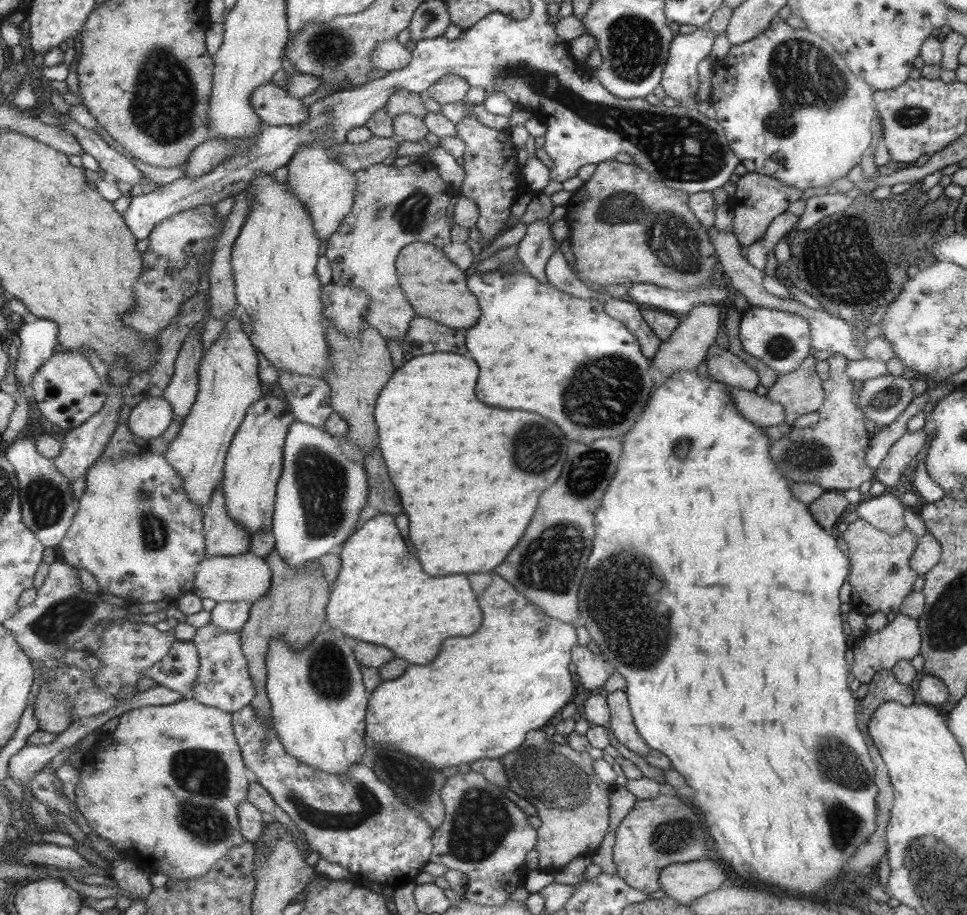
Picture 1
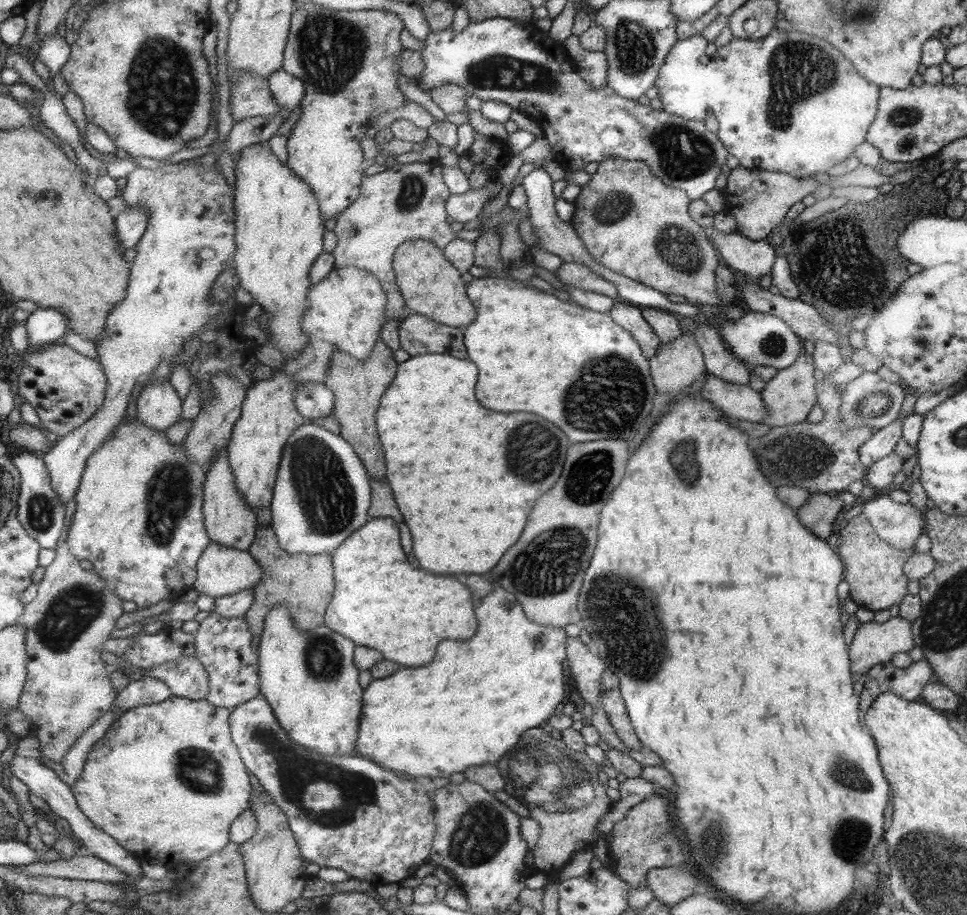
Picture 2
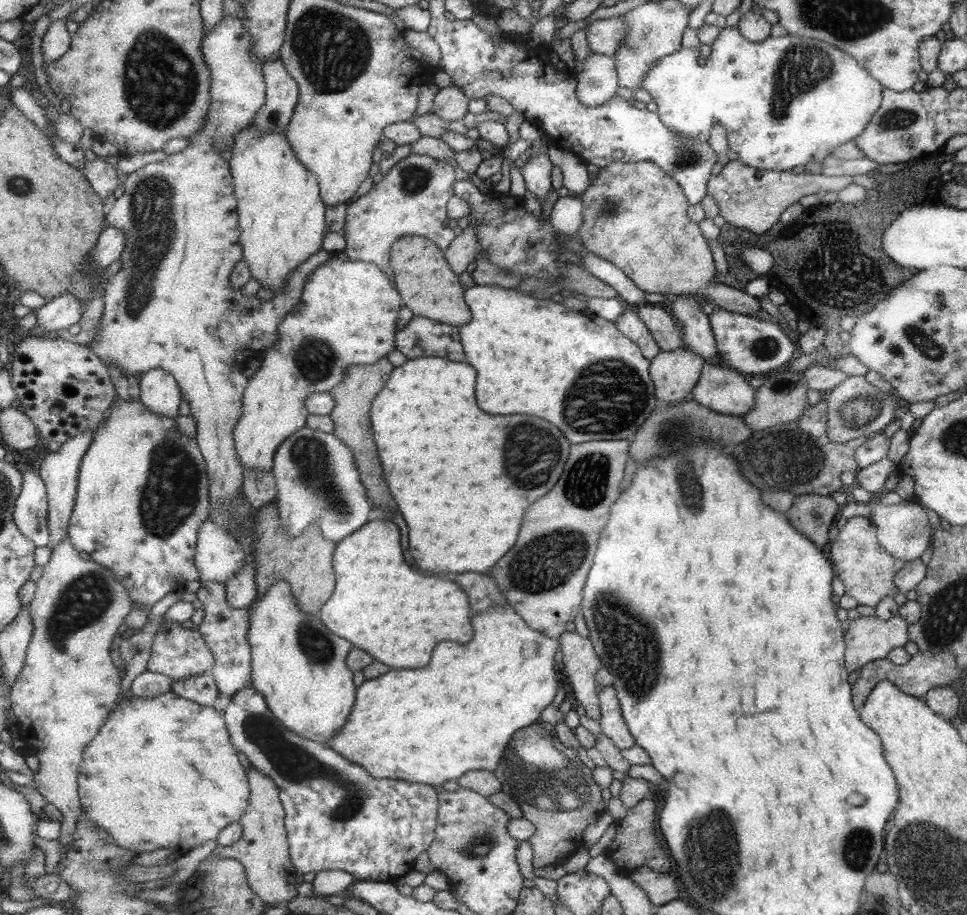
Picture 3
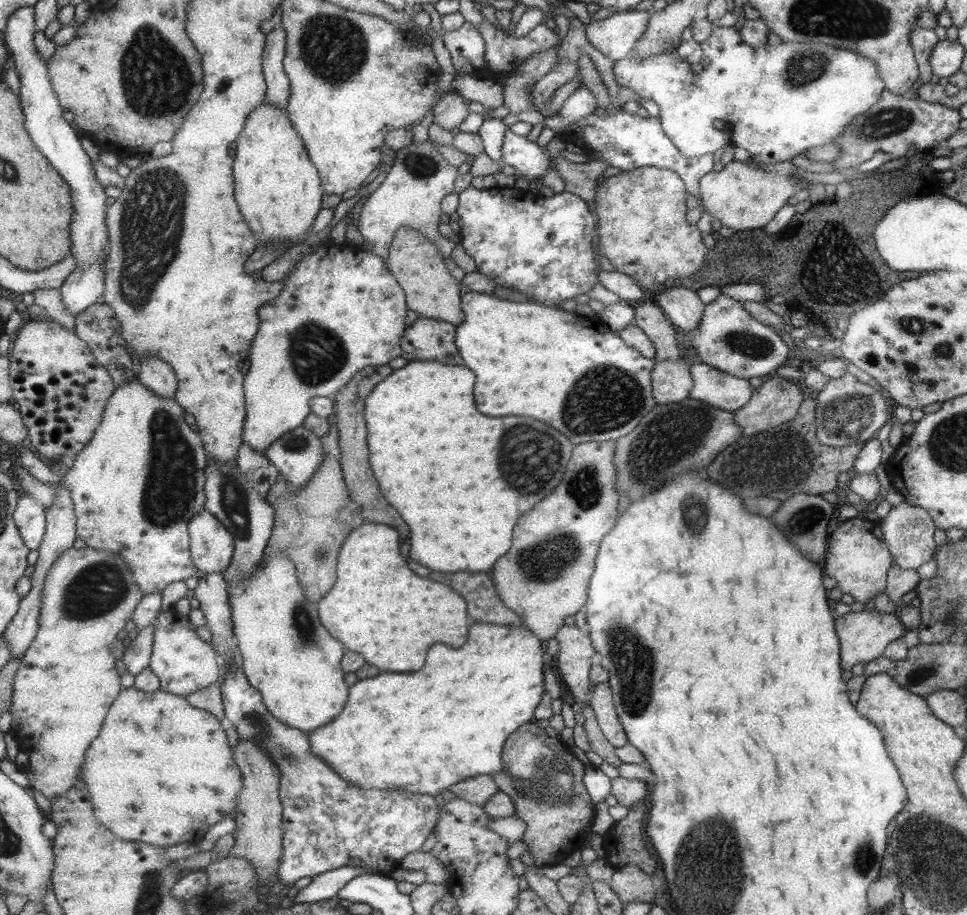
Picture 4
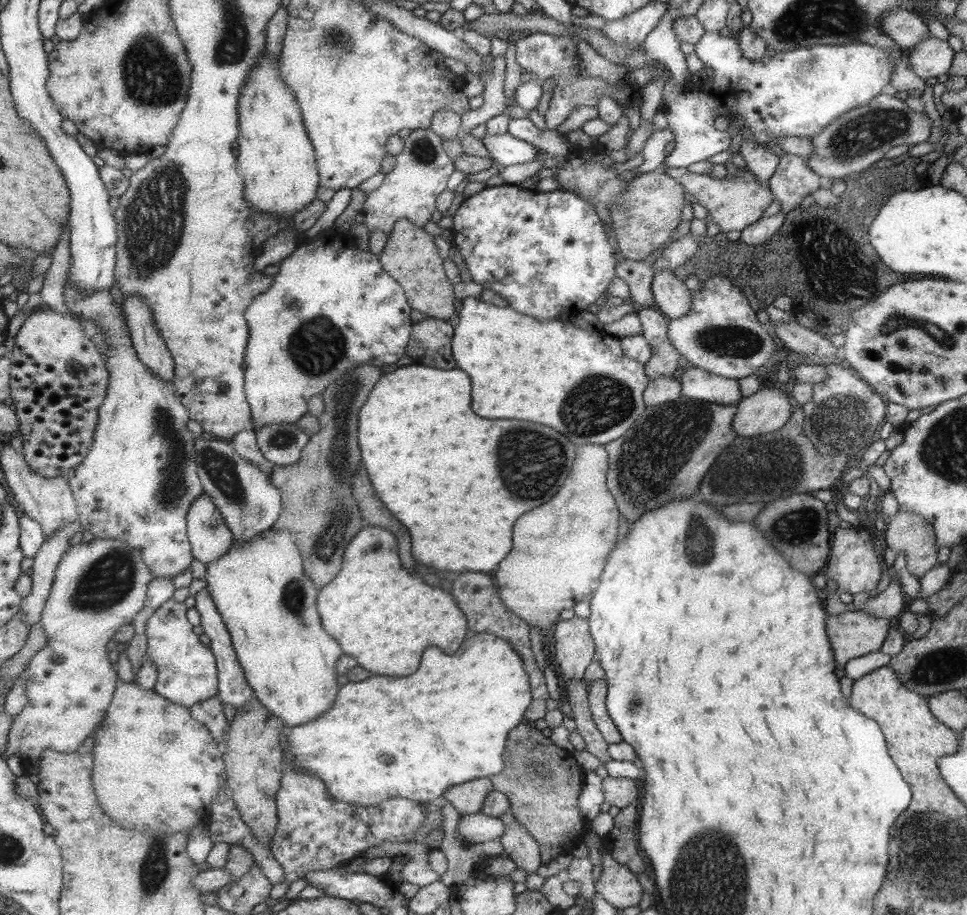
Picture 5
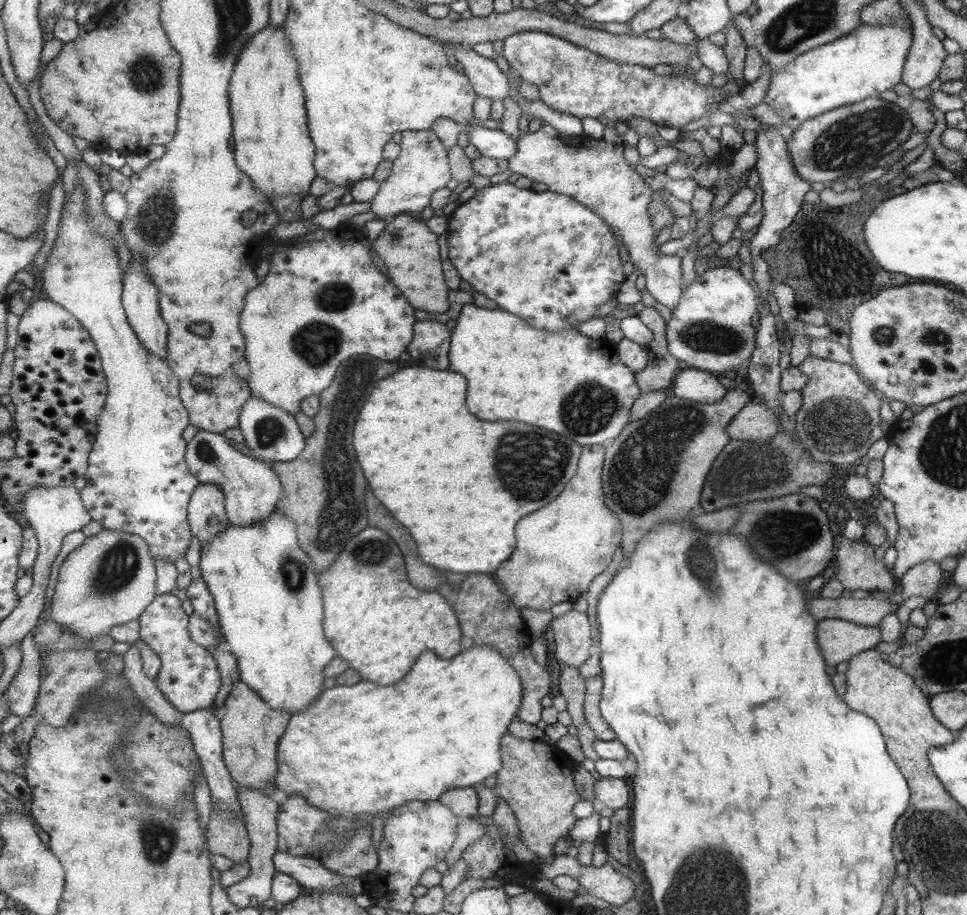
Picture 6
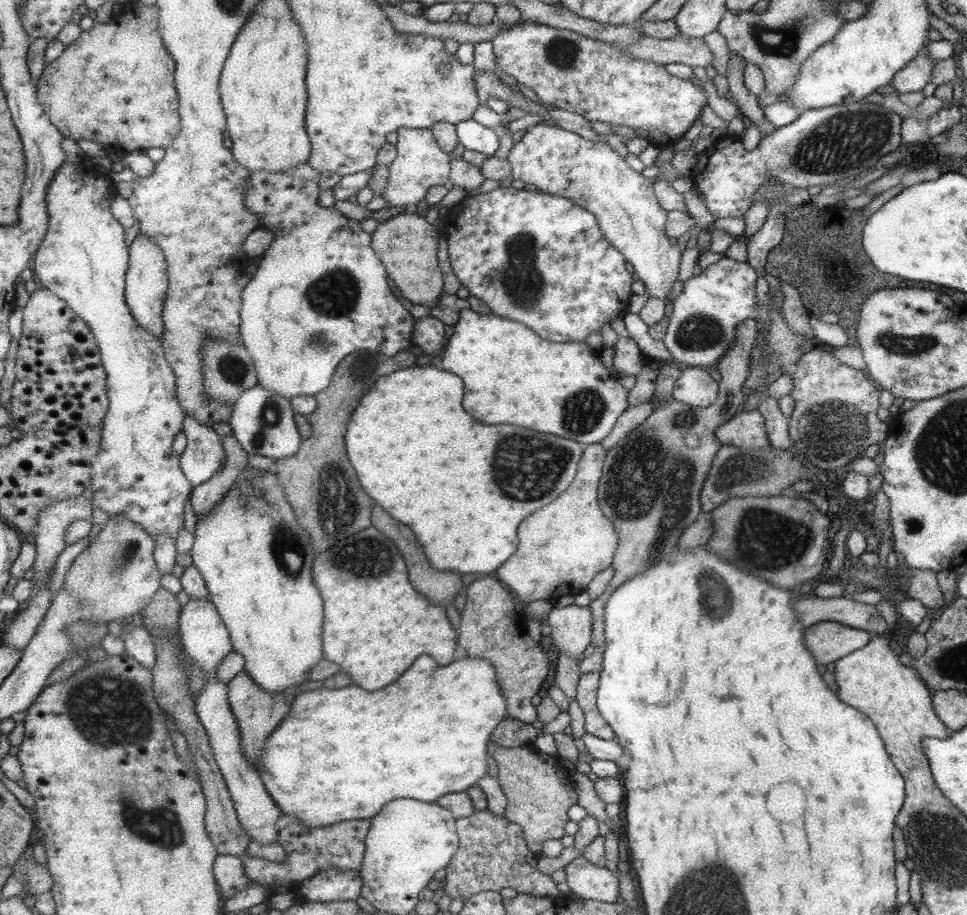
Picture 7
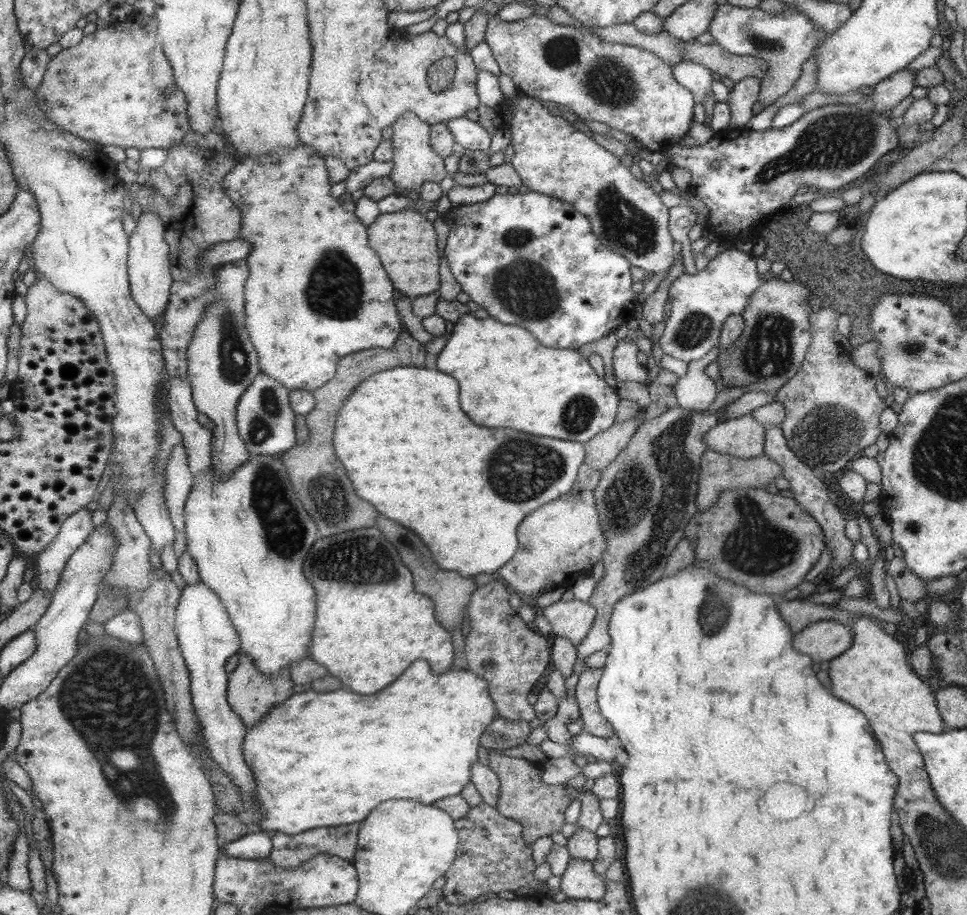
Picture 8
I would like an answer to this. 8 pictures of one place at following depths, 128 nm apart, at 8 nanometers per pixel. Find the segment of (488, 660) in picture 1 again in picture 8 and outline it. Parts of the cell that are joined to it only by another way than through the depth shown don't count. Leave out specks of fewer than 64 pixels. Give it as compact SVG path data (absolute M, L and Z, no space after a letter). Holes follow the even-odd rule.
M425 660L413 662L413 666L409 666L409 670L405 670L405 674L401 674L401 678L397 678L397 682L393 682L385 690L379 690L377 694L371 694L371 696L361 696L347 691L345 688L326 693L309 690L293 694L287 701L276 704L257 724L245 728L245 736L241 740L241 757L251 769L253 783L255 783L253 799L255 799L255 805L263 811L263 818L254 829L261 832L274 831L275 833L296 835L321 827L360 824L377 805L391 799L416 800L421 804L431 805L432 802L440 801L442 798L455 797L471 781L472 764L478 762L479 736L495 718L497 718L495 703L489 695L488 683L480 675L476 675L467 668L455 667L453 670L447 670L443 674L435 676L435 674L431 674Z

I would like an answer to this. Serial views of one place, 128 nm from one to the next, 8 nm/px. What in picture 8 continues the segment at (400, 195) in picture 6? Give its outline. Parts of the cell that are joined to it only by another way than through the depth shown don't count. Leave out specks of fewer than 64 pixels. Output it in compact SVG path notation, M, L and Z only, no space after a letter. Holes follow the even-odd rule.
M403 113L392 124L393 135L390 142L392 146L393 168L389 180L397 190L413 190L418 192L420 186L427 181L436 183L445 178L445 168L440 155L432 149L431 145L431 126L426 122L421 122L415 114Z

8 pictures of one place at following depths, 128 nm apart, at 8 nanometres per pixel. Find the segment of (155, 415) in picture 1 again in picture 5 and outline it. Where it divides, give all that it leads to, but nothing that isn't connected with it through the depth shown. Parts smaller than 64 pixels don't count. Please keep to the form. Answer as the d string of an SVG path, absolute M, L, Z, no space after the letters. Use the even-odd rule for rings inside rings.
M124 296L123 310L133 350L157 378L171 381L175 363L168 352L164 336L157 330L156 320L145 298Z

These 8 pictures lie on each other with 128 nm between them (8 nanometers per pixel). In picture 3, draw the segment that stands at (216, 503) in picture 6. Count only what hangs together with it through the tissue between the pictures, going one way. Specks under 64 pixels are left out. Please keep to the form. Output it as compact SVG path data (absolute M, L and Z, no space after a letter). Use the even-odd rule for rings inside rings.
M212 519L201 524L195 543L195 566L200 583L225 586L244 566L246 553L240 543Z

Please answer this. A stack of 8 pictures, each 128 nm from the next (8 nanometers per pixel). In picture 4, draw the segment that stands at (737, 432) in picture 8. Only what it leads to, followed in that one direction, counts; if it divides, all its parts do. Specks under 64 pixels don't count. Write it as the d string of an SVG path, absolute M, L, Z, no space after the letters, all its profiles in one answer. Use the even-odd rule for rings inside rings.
M779 375L752 389L749 400L732 412L736 425L741 427L742 436L791 421L803 400L801 393L797 392L793 380L779 378Z

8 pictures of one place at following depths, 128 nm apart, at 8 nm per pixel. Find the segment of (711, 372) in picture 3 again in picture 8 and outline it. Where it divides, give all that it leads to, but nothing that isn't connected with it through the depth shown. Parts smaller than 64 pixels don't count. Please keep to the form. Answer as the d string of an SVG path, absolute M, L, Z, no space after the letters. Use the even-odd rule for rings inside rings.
M717 344L703 358L686 365L685 375L679 377L673 386L677 407L702 412L715 400L720 386L716 386L715 382L703 373L703 368L716 360L718 352Z

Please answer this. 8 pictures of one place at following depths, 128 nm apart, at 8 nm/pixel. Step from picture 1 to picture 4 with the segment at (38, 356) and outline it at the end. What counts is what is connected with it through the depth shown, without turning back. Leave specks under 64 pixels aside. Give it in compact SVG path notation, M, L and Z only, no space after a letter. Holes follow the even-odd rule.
M25 6L9 16L4 40L11 51L12 67L19 75L21 90L19 97L24 107L25 126L29 135L43 155L72 186L76 213L71 222L73 241L71 252L77 257L77 270L73 270L67 282L61 286L61 298L65 308L77 317L83 310L101 302L105 294L105 285L107 285L105 257L109 258L111 248L111 236L106 222L108 194L103 184L99 182L94 161L81 146L81 136L63 118L63 108L50 80L48 62L44 62L35 48L35 31L37 31L35 8Z

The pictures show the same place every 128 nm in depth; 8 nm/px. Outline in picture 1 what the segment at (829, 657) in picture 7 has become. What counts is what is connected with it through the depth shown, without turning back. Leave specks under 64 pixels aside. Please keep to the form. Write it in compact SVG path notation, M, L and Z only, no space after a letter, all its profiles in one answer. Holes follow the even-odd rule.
M903 614L895 615L894 620L877 631L865 630L864 636L856 640L851 647L853 662L851 673L859 683L869 683L873 675L881 669L889 670L900 660L911 660L915 654L920 654L920 629L916 619Z

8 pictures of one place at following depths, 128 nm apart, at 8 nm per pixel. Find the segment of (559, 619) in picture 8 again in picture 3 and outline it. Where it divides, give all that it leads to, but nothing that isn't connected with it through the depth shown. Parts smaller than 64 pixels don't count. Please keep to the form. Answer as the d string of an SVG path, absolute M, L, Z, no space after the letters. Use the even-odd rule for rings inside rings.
M565 630L557 640L560 643L563 672L577 703L583 706L587 717L599 722L599 694L595 690L599 660L595 656L596 652L591 650L587 637L581 637L576 632Z

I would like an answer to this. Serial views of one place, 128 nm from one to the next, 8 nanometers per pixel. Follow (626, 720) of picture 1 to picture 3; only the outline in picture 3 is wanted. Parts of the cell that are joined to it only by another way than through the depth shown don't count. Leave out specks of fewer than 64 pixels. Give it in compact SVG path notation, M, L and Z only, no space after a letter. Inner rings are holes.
M612 686L604 687L599 693L600 718L599 727L601 734L613 741L620 750L631 748L636 744L636 739L628 730L628 725L621 714L619 699Z

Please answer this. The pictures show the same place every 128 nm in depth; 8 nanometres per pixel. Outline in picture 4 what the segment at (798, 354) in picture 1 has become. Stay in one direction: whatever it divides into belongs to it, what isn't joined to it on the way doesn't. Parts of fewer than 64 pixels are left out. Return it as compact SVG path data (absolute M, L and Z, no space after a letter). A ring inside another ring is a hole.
M719 294L711 303L705 304L697 328L689 334L678 331L680 344L695 349L701 363L731 376L748 379L768 375L782 366L788 349L772 327L760 323L740 304L727 295Z

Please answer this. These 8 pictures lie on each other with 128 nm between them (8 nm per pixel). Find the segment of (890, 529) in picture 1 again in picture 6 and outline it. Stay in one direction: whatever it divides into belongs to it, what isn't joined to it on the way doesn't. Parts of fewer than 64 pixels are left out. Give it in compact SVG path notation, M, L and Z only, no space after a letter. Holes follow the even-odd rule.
M929 561L921 562L908 569L901 579L896 580L895 589L899 591L903 601L911 596L921 596L925 597L927 602L931 602L934 601L932 596L946 576L939 564Z

